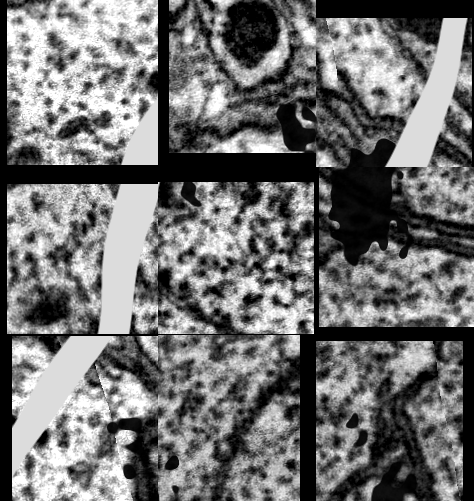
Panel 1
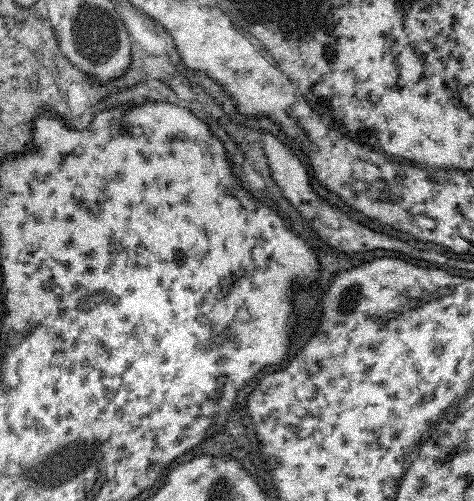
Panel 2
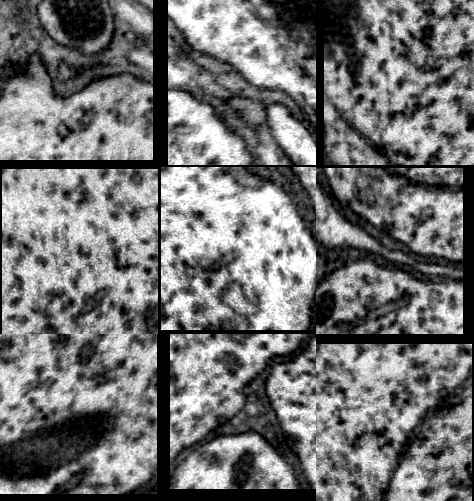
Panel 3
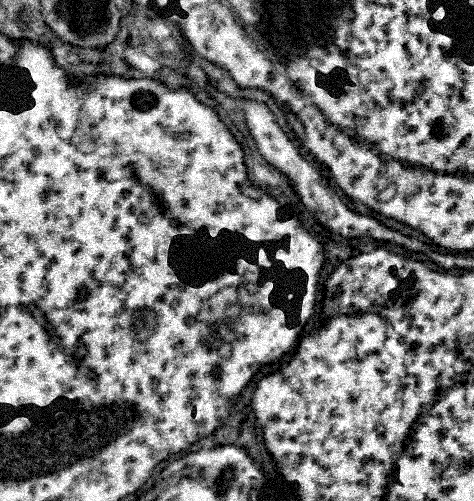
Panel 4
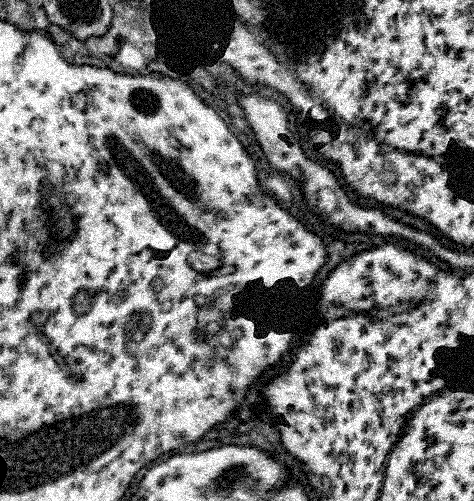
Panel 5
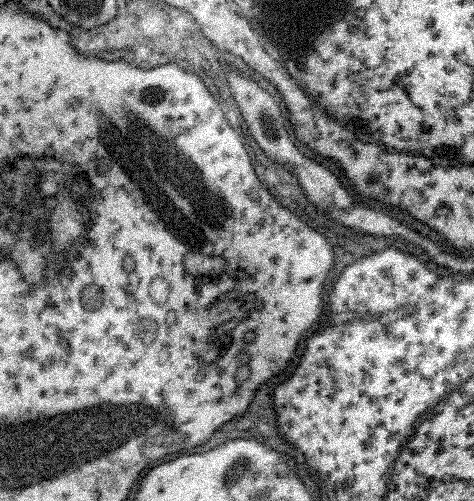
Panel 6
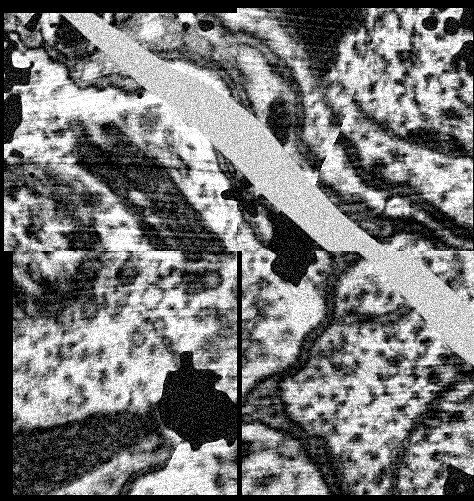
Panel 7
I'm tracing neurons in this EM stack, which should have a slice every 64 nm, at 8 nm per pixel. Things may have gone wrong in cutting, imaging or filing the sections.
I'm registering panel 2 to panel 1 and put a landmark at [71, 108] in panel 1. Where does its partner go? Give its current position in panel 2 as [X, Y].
[95, 274]

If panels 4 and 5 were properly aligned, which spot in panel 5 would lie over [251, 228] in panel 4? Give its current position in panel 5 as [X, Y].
[250, 235]

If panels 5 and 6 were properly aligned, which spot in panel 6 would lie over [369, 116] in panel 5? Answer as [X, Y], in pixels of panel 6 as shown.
[363, 117]

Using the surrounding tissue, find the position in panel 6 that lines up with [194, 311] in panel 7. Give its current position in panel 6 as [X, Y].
[203, 304]

